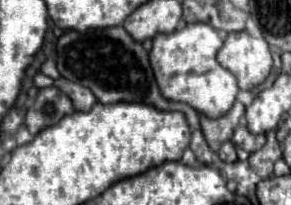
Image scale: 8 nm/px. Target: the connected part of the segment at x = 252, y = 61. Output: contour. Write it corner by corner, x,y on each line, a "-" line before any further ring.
246,31
226,37
218,51
218,61
238,79
238,87
244,91
264,83
272,71
272,55
266,39
254,39

